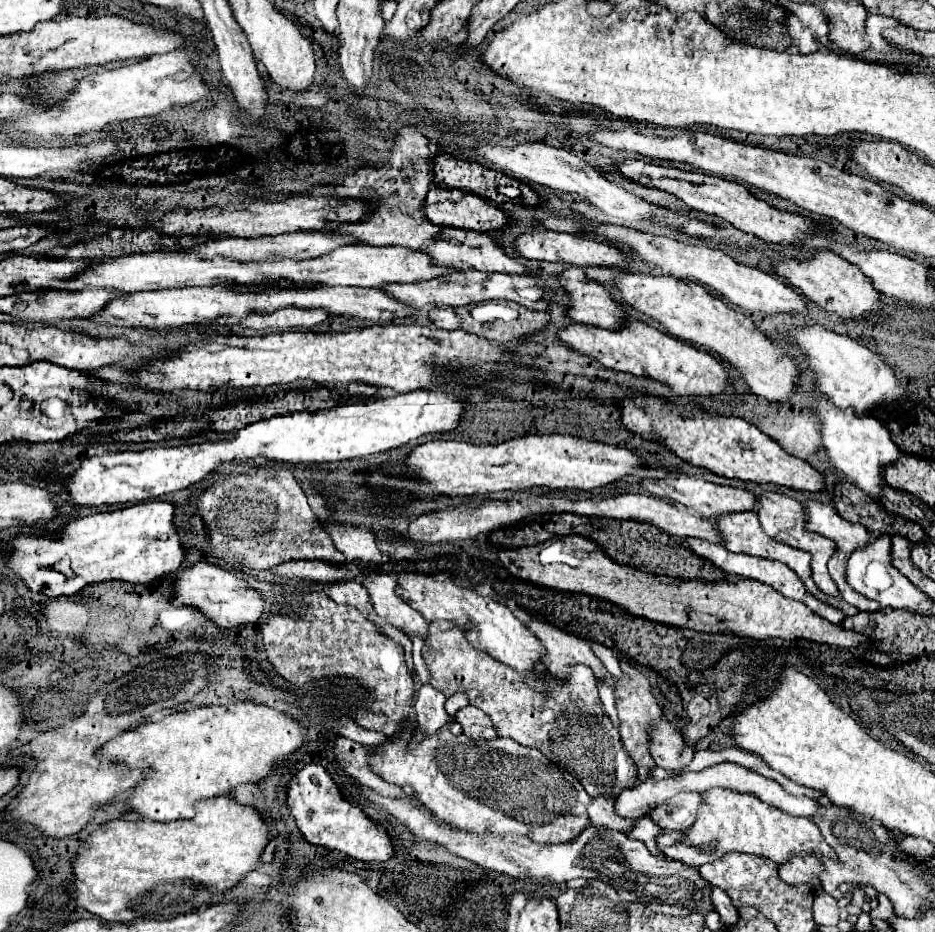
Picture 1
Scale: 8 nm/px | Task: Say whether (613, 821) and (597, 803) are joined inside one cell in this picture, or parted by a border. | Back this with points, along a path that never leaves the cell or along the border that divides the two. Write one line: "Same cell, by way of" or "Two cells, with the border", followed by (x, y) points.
Same cell, by way of (606, 818)

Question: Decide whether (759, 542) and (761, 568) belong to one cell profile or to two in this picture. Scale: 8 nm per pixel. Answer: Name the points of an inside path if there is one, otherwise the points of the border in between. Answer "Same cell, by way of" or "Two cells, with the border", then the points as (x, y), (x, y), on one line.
Two cells, with the border (724, 546), (732, 553), (753, 555), (754, 557), (771, 559), (772, 561), (786, 564), (798, 575), (806, 589), (816, 599), (832, 606)

